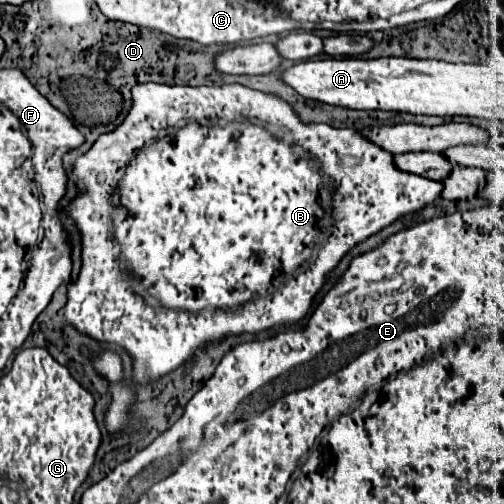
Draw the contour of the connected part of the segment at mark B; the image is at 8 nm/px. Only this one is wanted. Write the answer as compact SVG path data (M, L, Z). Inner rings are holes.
M158 82L136 84L132 88L132 106L126 112L120 126L112 132L98 136L92 148L86 154L80 154L74 160L72 176L76 180L78 196L62 208L62 212L74 220L80 232L80 246L82 246L82 268L76 282L68 288L68 302L64 308L66 324L72 324L84 336L94 338L96 342L120 346L132 358L132 382L138 386L148 386L162 376L174 372L184 362L192 360L210 344L218 344L230 336L240 336L244 332L262 332L274 326L288 326L298 324L310 312L318 292L324 288L328 274L338 266L338 262L360 242L368 240L372 234L380 232L382 228L394 224L398 218L406 214L414 214L428 204L434 204L442 194L442 182L428 180L424 176L414 176L410 172L402 172L394 164L394 156L374 144L368 136L362 136L360 130L352 128L332 128L322 122L302 122L294 108L274 96L262 94L260 90L252 90L240 84L226 84L226 86L168 86ZM280 126L290 128L294 142L286 142L284 138L274 136L268 128ZM122 172L118 178L116 188L112 188L112 174ZM148 296L154 298L158 304L148 304Z

